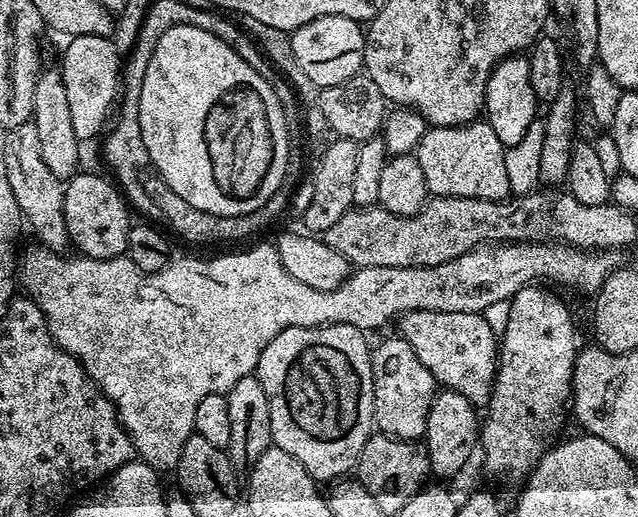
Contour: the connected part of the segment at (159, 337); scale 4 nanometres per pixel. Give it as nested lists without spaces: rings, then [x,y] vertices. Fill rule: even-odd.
[[[36,243],[33,244],[33,249],[23,250],[22,253],[22,264],[18,269],[18,281],[24,284],[23,292],[27,296],[31,297],[38,308],[42,311],[42,315],[46,319],[48,324],[48,330],[52,333],[52,338],[62,346],[62,348],[68,352],[74,359],[78,359],[78,363],[91,377],[92,382],[98,386],[109,399],[112,400],[112,405],[116,409],[117,415],[120,417],[120,422],[124,424],[124,429],[128,432],[128,438],[132,440],[132,448],[135,456],[139,460],[145,461],[151,469],[157,471],[168,471],[175,470],[178,459],[182,455],[182,447],[186,443],[186,439],[191,437],[194,432],[194,415],[198,412],[198,403],[202,403],[202,399],[206,399],[206,395],[214,395],[215,393],[228,394],[230,387],[234,387],[234,383],[238,383],[238,379],[243,377],[253,376],[256,372],[256,364],[258,359],[262,355],[262,351],[266,347],[266,343],[270,343],[270,339],[274,339],[274,335],[278,335],[282,331],[286,331],[290,327],[310,327],[311,329],[317,329],[319,325],[352,325],[355,329],[363,329],[365,331],[371,331],[371,329],[380,329],[387,321],[395,322],[397,319],[404,316],[404,314],[410,311],[462,311],[463,313],[483,313],[486,307],[490,307],[494,303],[499,301],[508,301],[513,297],[519,289],[524,285],[531,285],[537,279],[544,279],[540,277],[550,277],[554,281],[558,281],[560,284],[565,285],[568,289],[577,289],[580,293],[588,293],[588,295],[595,295],[596,292],[602,287],[602,283],[606,280],[608,275],[614,270],[621,268],[622,261],[620,261],[621,254],[616,251],[593,251],[591,249],[576,249],[573,245],[566,245],[563,243],[485,243],[476,249],[466,251],[466,255],[458,255],[454,259],[450,259],[446,263],[438,263],[437,265],[415,265],[414,267],[366,267],[365,269],[357,268],[355,271],[349,272],[347,279],[343,281],[338,287],[334,287],[334,291],[317,291],[315,287],[306,287],[306,283],[298,283],[298,279],[294,279],[294,275],[290,275],[290,271],[286,271],[286,267],[282,267],[282,259],[278,255],[275,244],[269,243],[269,245],[256,245],[253,249],[244,249],[241,253],[224,253],[221,257],[180,257],[177,256],[175,259],[168,262],[168,266],[162,271],[157,273],[143,273],[138,267],[134,267],[134,263],[128,256],[123,257],[111,257],[110,259],[94,259],[93,257],[86,257],[83,255],[75,255],[76,257],[68,257],[63,252],[49,252],[43,247],[43,245]]]

